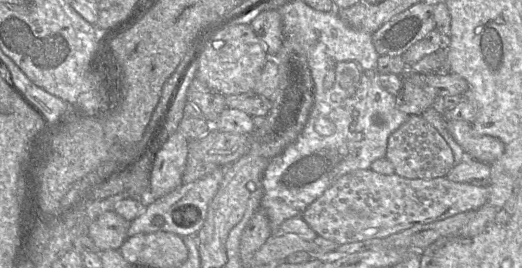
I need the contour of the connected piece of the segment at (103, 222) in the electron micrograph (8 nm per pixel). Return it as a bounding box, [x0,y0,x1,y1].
[88,211,130,251]

